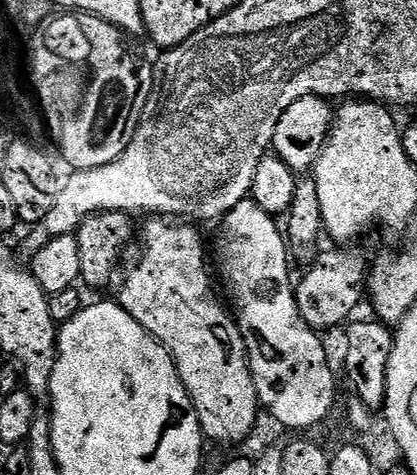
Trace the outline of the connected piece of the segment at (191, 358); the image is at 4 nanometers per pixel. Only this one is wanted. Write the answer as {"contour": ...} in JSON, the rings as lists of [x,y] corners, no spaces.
{"contour":[[[178,219],[147,221],[150,222],[140,229],[142,254],[139,255],[138,262],[127,271],[126,278],[122,281],[122,290],[116,296],[117,304],[128,311],[128,315],[132,315],[132,319],[136,319],[136,323],[140,323],[144,331],[151,333],[170,352],[174,366],[178,368],[180,379],[194,404],[203,438],[207,442],[215,441],[218,445],[238,445],[241,441],[248,440],[258,425],[258,392],[252,379],[250,357],[246,353],[242,332],[238,330],[238,322],[224,304],[220,293],[218,298],[218,293],[214,290],[215,278],[212,276],[211,266],[210,269],[206,266],[208,245],[202,242],[202,237],[194,230],[197,228],[193,224],[183,223]]]}

